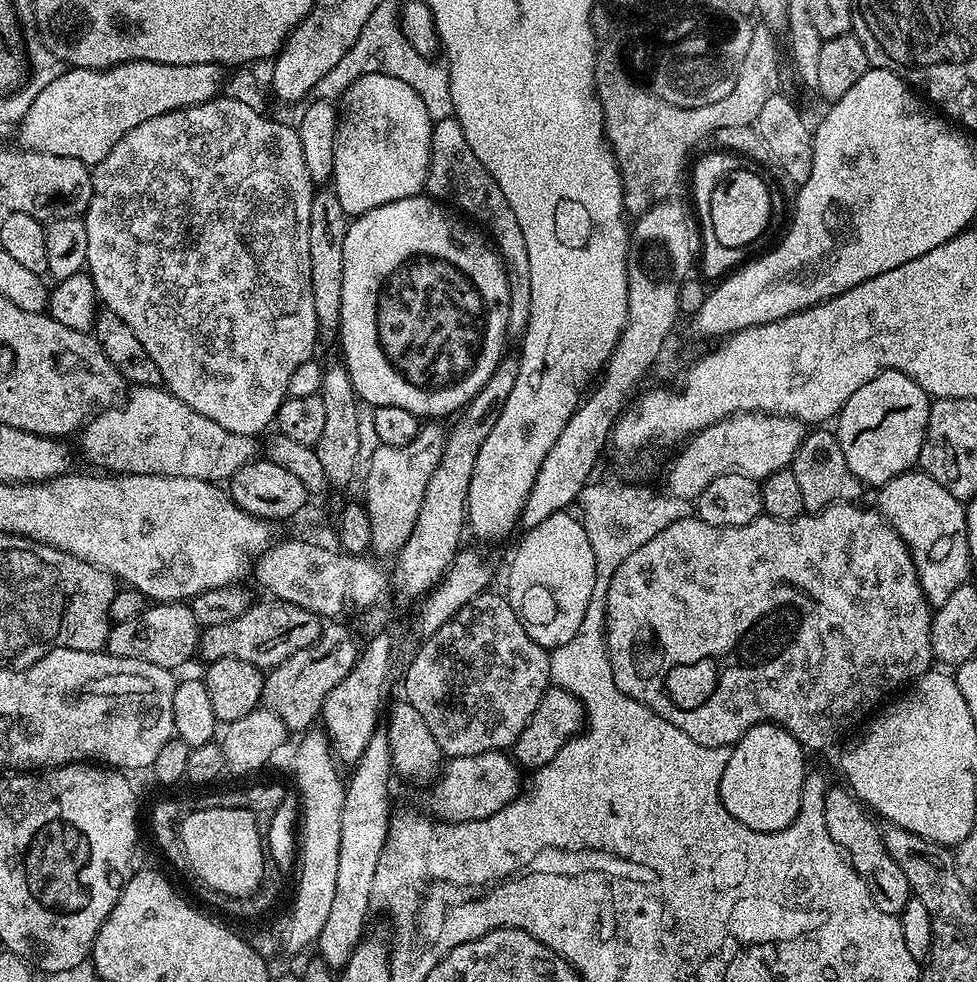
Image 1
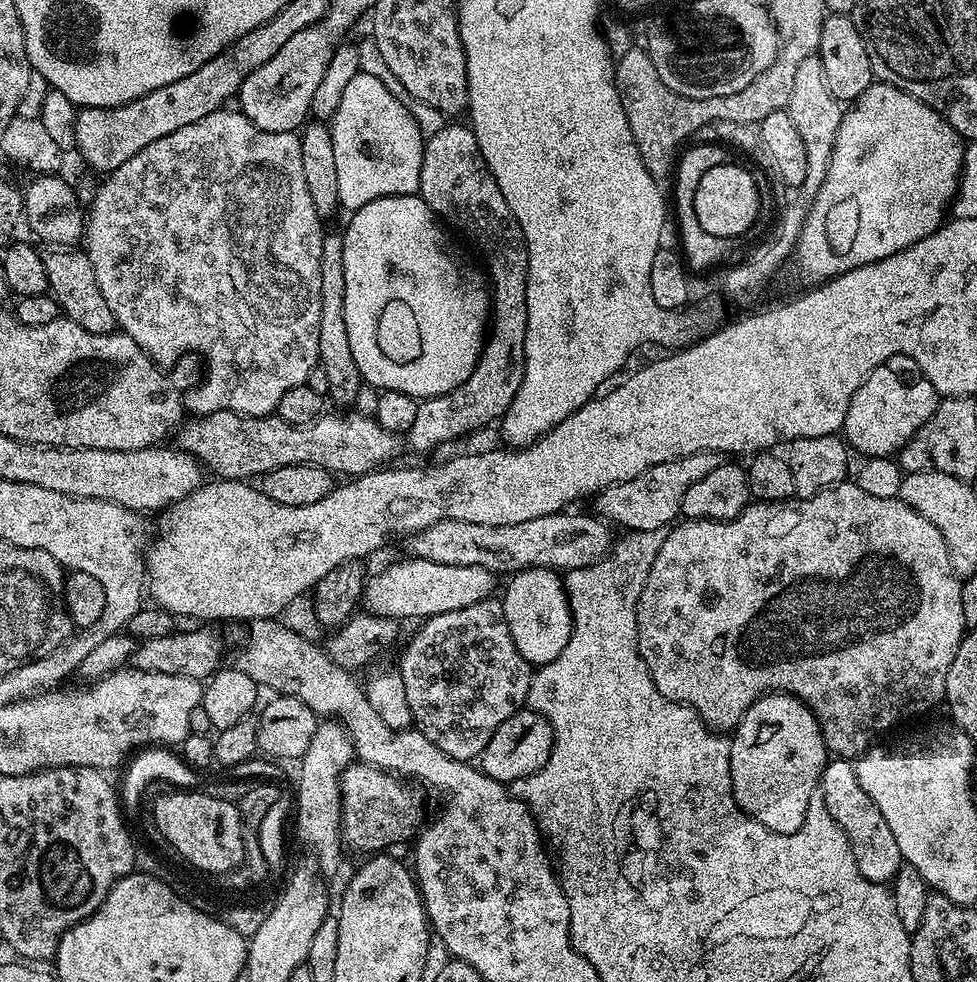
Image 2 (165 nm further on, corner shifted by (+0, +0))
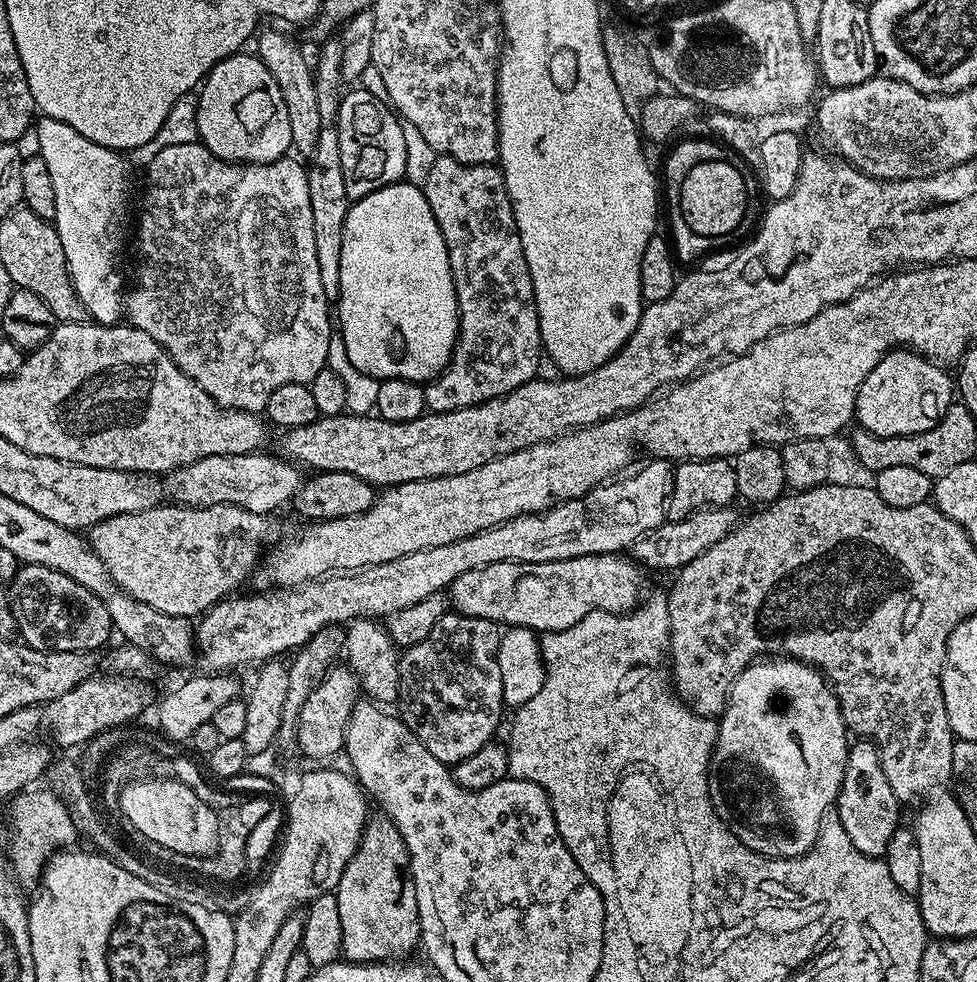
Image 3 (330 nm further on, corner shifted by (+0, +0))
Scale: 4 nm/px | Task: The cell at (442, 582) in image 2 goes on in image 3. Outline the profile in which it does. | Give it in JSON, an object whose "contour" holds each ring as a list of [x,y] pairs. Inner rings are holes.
{"contour":[[[604,552],[600,556],[575,556],[574,558],[555,560],[554,562],[494,562],[490,566],[482,566],[478,570],[466,570],[466,574],[458,574],[458,578],[454,578],[450,585],[450,593],[452,592],[452,596],[450,595],[450,604],[462,616],[486,618],[487,620],[493,620],[497,626],[530,628],[537,634],[557,632],[558,630],[566,630],[570,626],[574,626],[582,618],[586,618],[586,614],[590,614],[591,612],[619,612],[621,614],[627,614],[633,611],[641,603],[642,597],[645,595],[644,575],[646,575],[645,569],[637,561],[633,560],[631,555],[613,554],[611,552]]]}

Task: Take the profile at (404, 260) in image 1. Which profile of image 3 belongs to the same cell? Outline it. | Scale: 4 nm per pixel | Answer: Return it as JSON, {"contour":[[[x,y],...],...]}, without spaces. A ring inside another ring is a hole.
{"contour":[[[407,182],[387,184],[385,188],[379,188],[366,194],[349,207],[346,214],[346,230],[342,230],[342,270],[340,271],[338,307],[340,307],[338,331],[346,342],[346,354],[350,354],[350,362],[354,362],[354,366],[358,366],[358,370],[362,370],[362,374],[370,374],[379,381],[402,378],[403,380],[427,382],[435,380],[448,365],[456,345],[456,337],[460,335],[460,311],[452,281],[450,262],[446,254],[446,242],[442,238],[442,230],[438,230],[438,222],[434,222],[434,214],[426,202],[423,187]]]}

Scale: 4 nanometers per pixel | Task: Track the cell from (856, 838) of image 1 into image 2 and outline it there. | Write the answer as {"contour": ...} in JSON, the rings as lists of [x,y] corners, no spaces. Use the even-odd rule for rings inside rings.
{"contour":[[[848,758],[829,759],[820,775],[819,792],[824,795],[826,810],[830,810],[830,818],[842,826],[850,846],[854,850],[854,862],[858,862],[858,870],[862,870],[862,878],[875,884],[887,885],[898,874],[900,865],[900,851],[886,818],[882,818],[882,810],[858,782],[855,763]]]}

